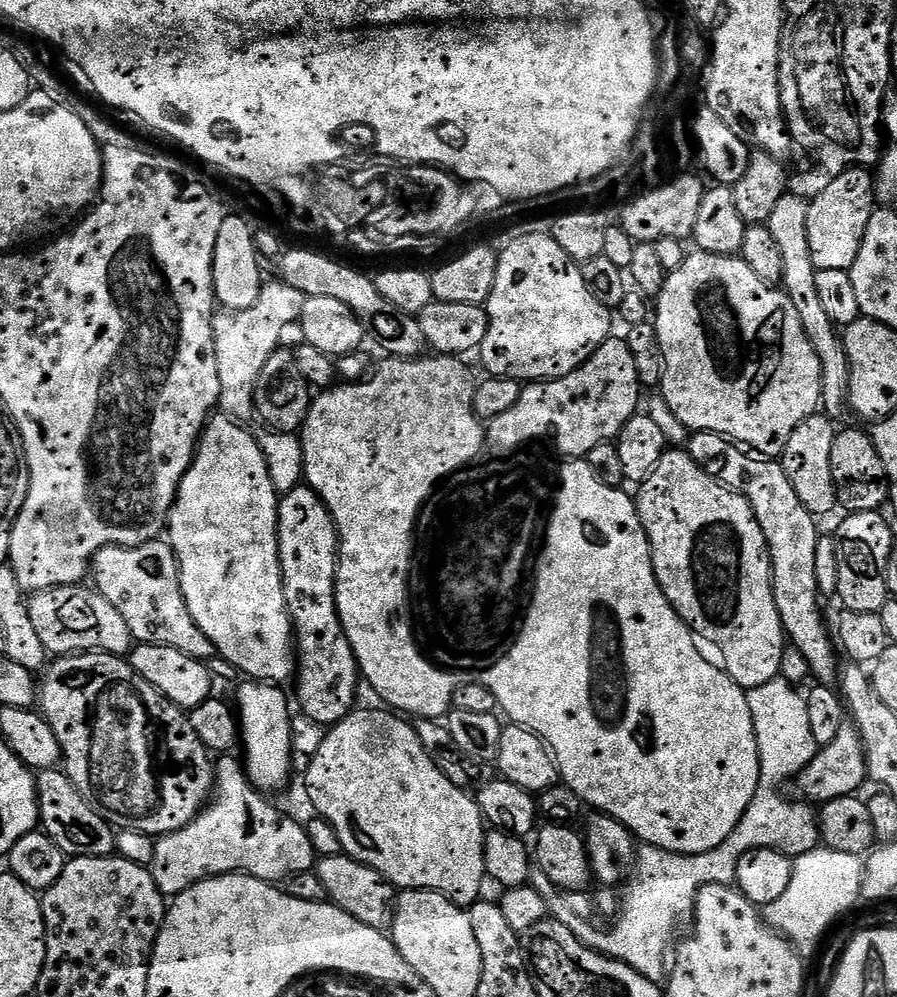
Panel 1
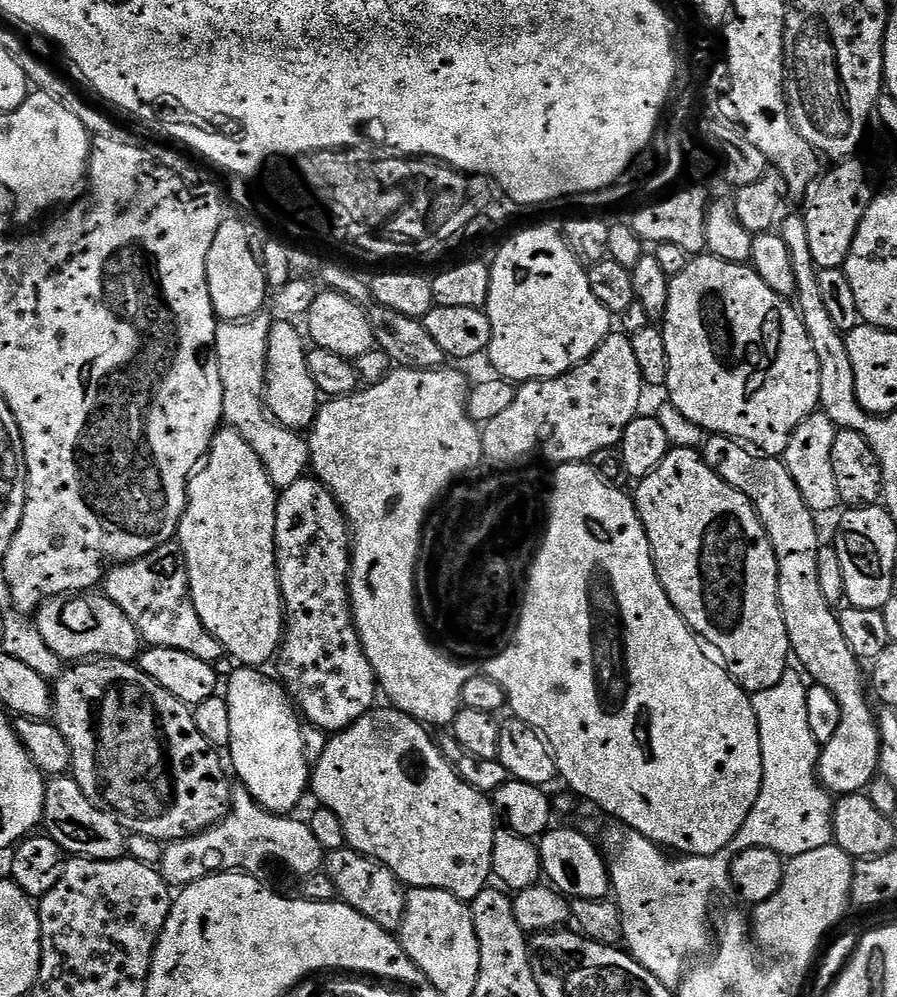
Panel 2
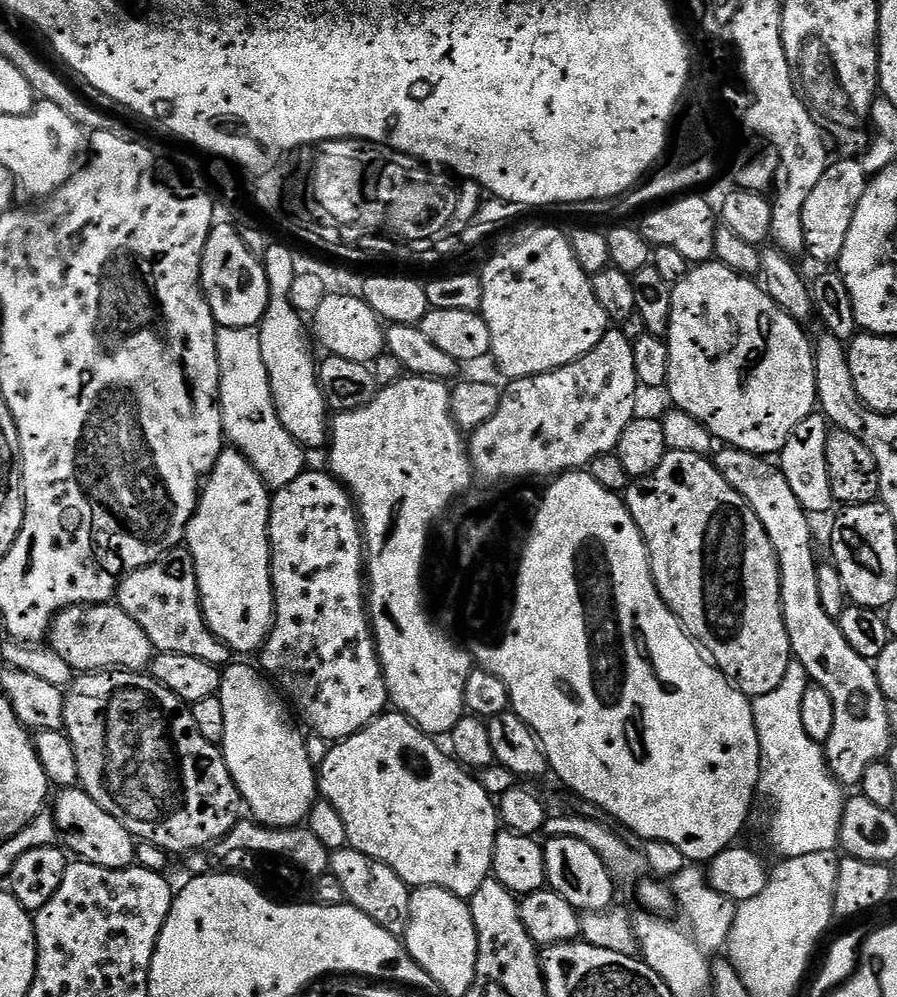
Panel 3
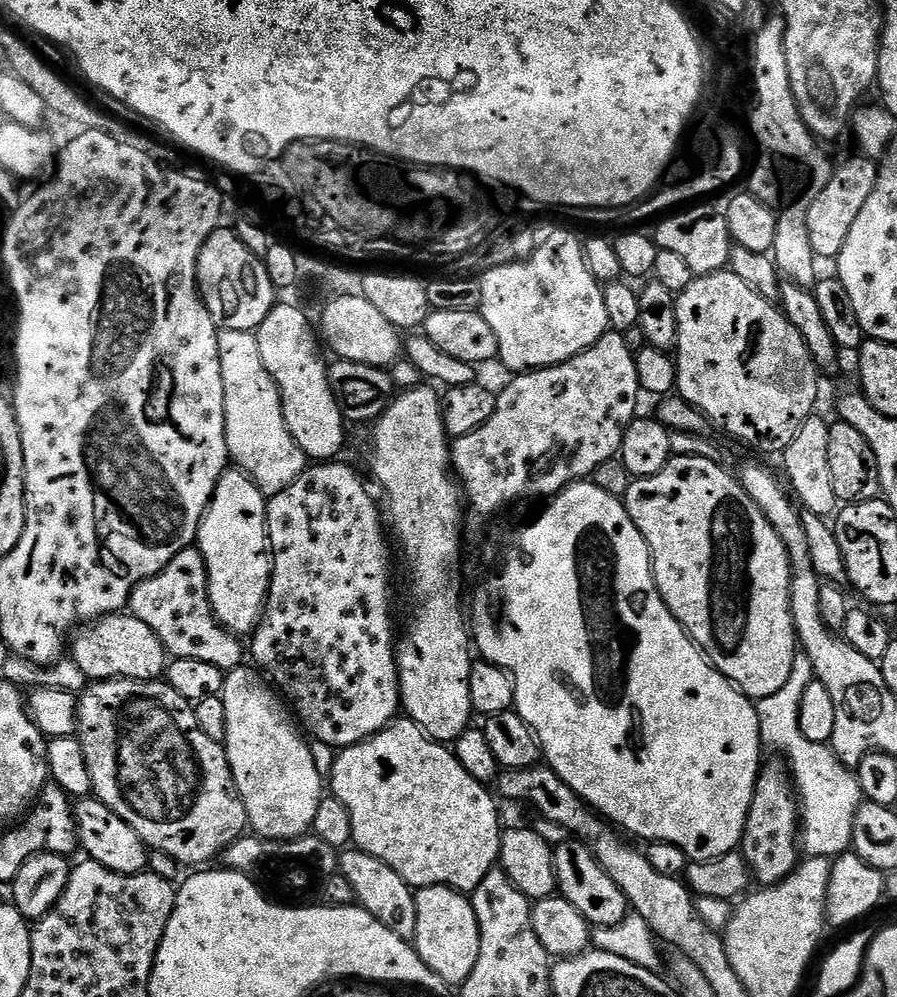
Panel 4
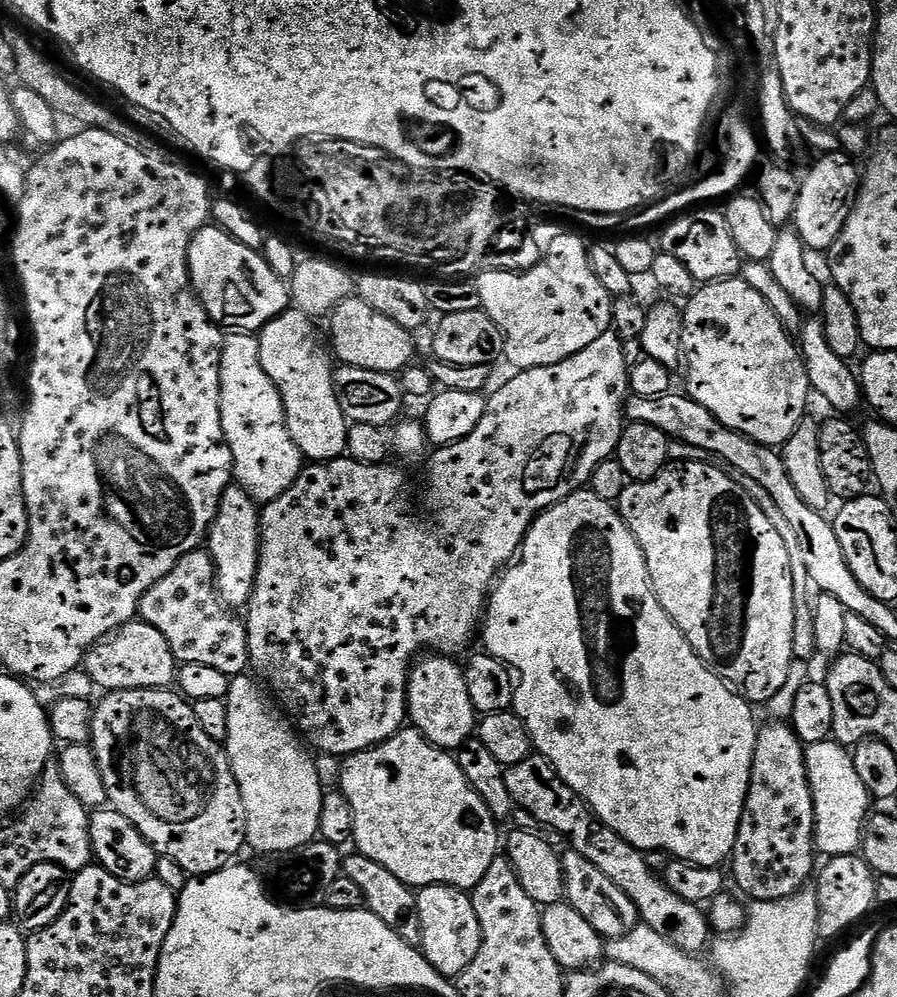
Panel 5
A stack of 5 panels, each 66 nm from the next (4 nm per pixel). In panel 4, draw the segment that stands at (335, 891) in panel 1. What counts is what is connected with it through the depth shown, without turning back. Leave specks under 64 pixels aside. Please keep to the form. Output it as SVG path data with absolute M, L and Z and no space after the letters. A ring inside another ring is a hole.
M352 846L340 852L339 875L350 882L356 895L356 904L376 919L377 924L386 926L389 934L407 940L415 941L418 930L418 906L416 892L411 884L405 882L398 870L390 870L386 862L374 858L370 854Z

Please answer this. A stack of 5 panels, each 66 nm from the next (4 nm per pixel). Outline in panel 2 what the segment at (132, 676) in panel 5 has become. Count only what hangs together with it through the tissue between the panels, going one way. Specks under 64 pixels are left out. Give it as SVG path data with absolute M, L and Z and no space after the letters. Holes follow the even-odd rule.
M72 594L45 600L35 613L34 623L46 646L64 662L87 662L93 658L132 662L142 651L134 622L103 594Z

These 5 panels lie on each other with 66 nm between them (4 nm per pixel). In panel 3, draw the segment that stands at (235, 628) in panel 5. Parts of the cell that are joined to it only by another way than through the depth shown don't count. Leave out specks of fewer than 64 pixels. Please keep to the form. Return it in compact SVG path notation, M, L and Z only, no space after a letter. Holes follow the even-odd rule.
M177 550L167 558L123 577L118 603L138 626L142 626L142 630L146 630L157 653L186 654L189 658L202 658L202 662L217 666L227 665L233 659L232 649L210 631L204 620L198 574L187 551Z

